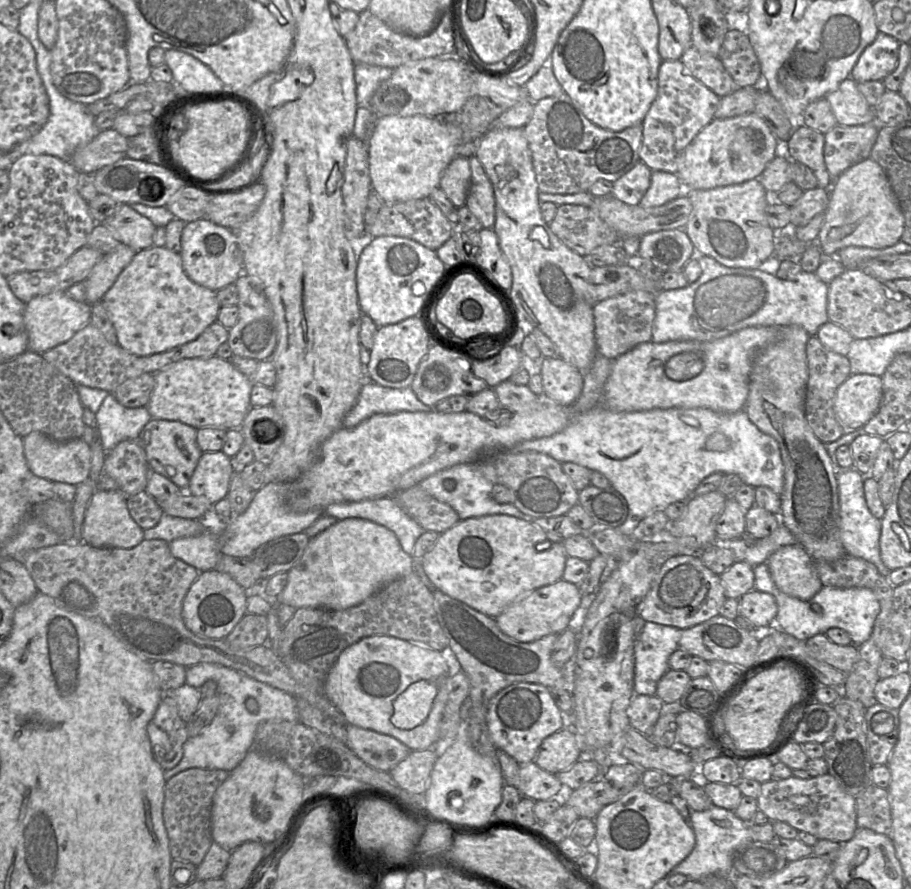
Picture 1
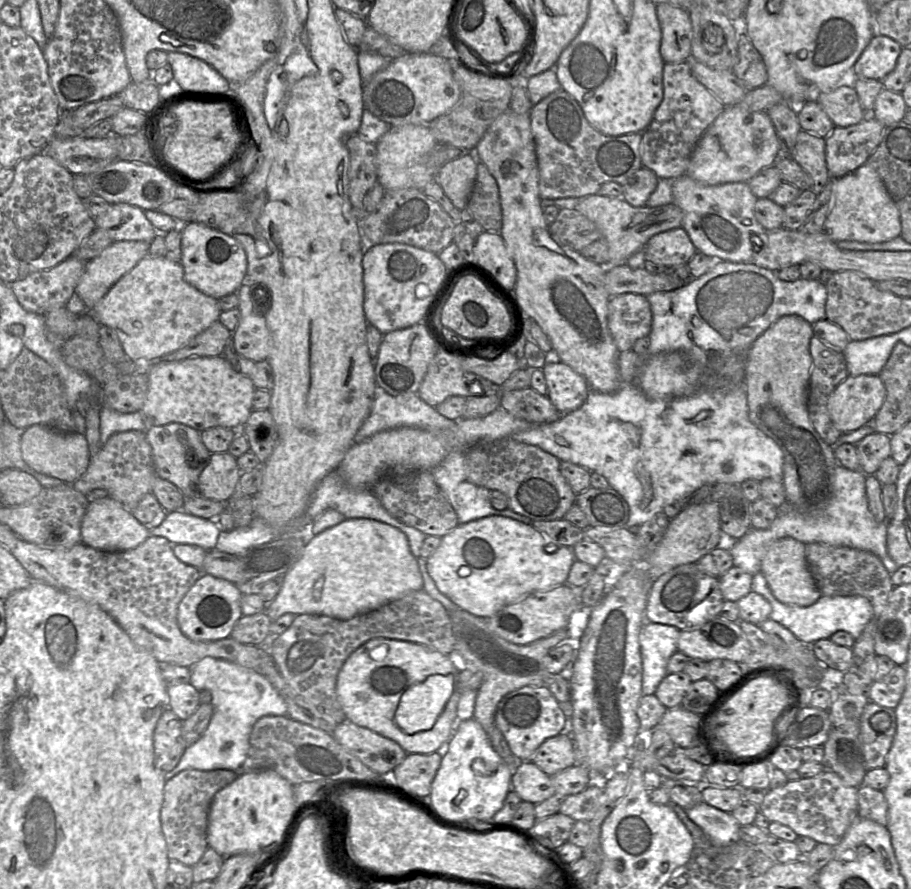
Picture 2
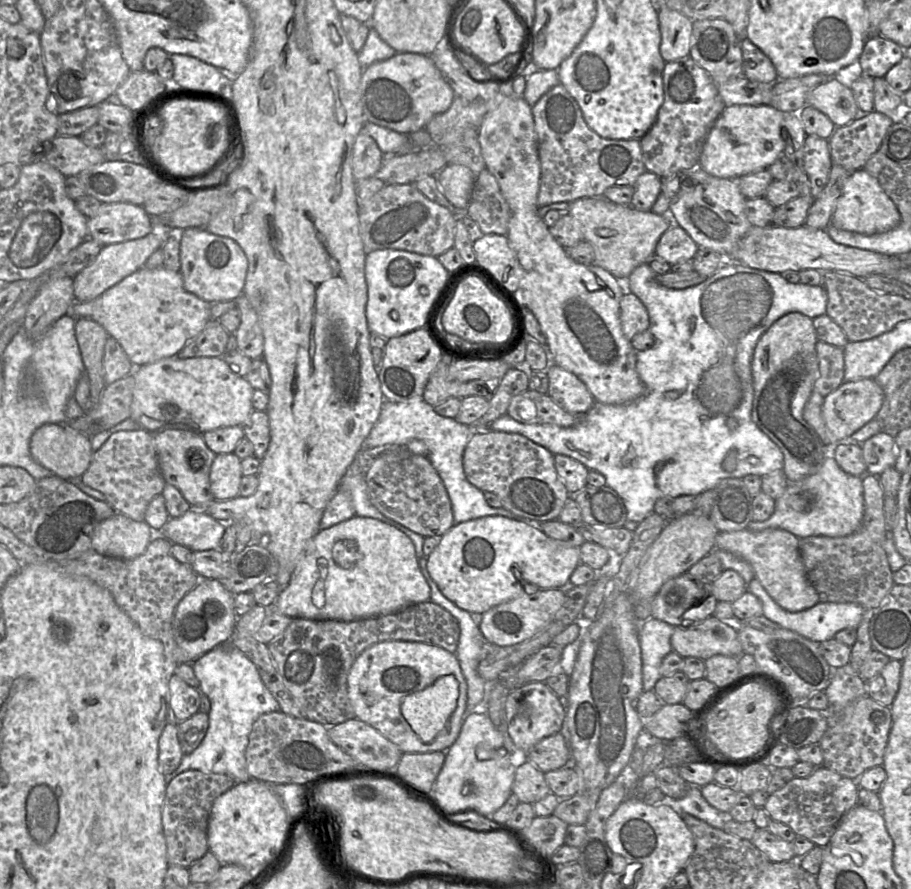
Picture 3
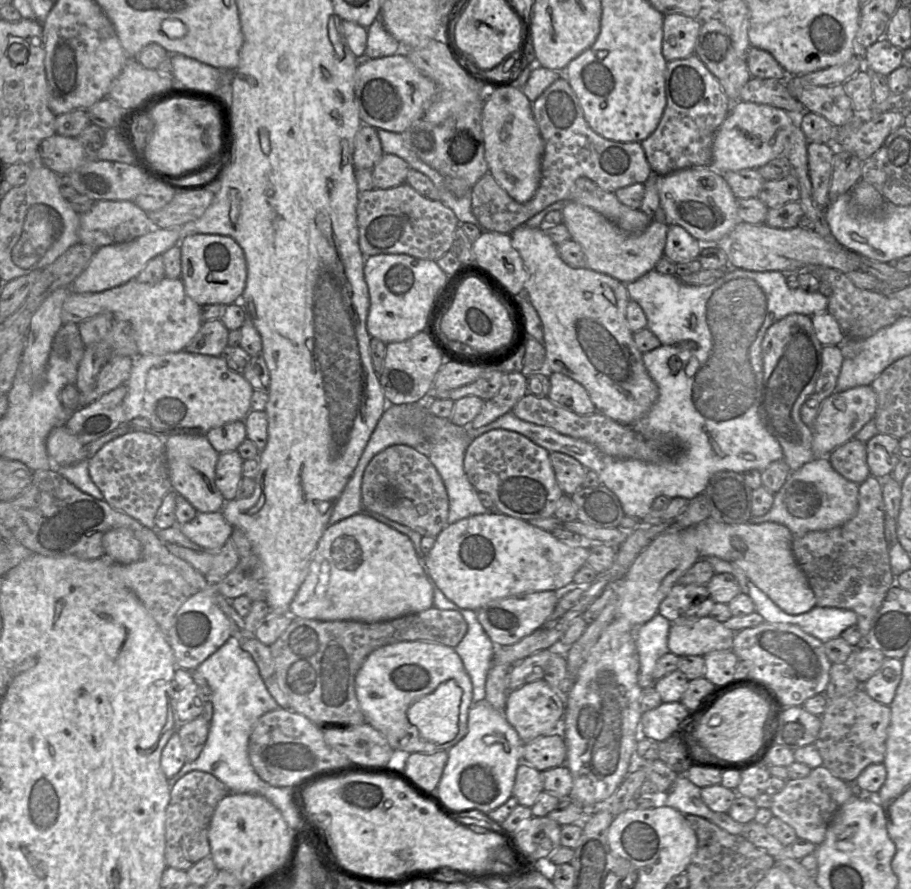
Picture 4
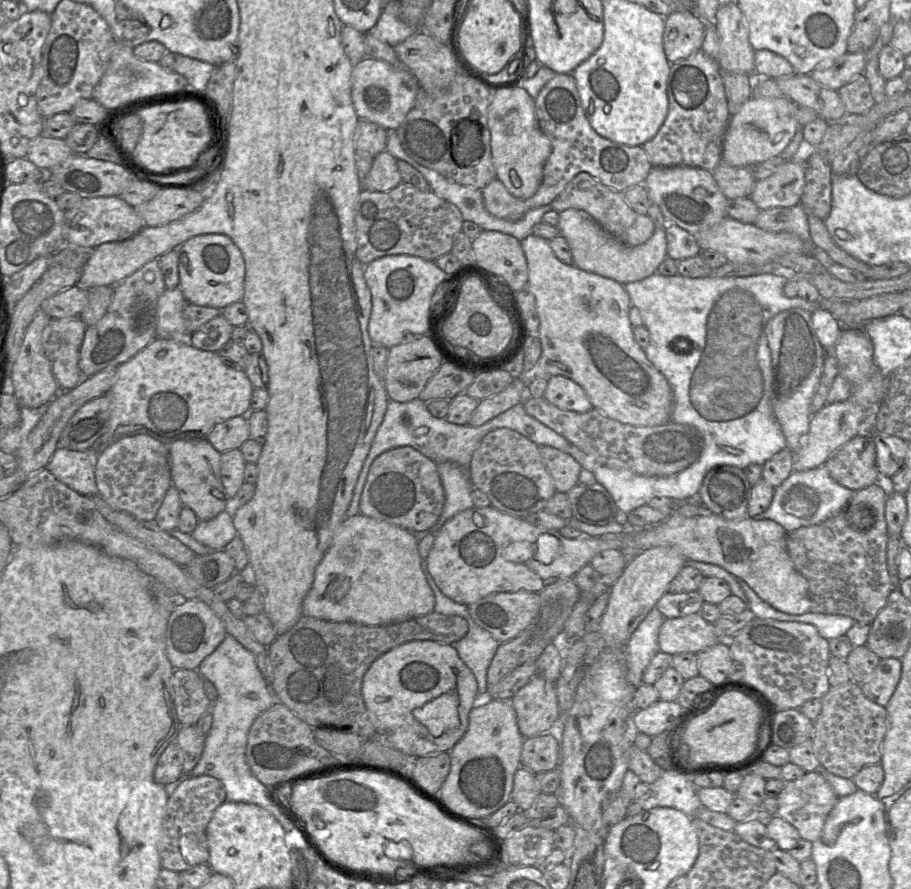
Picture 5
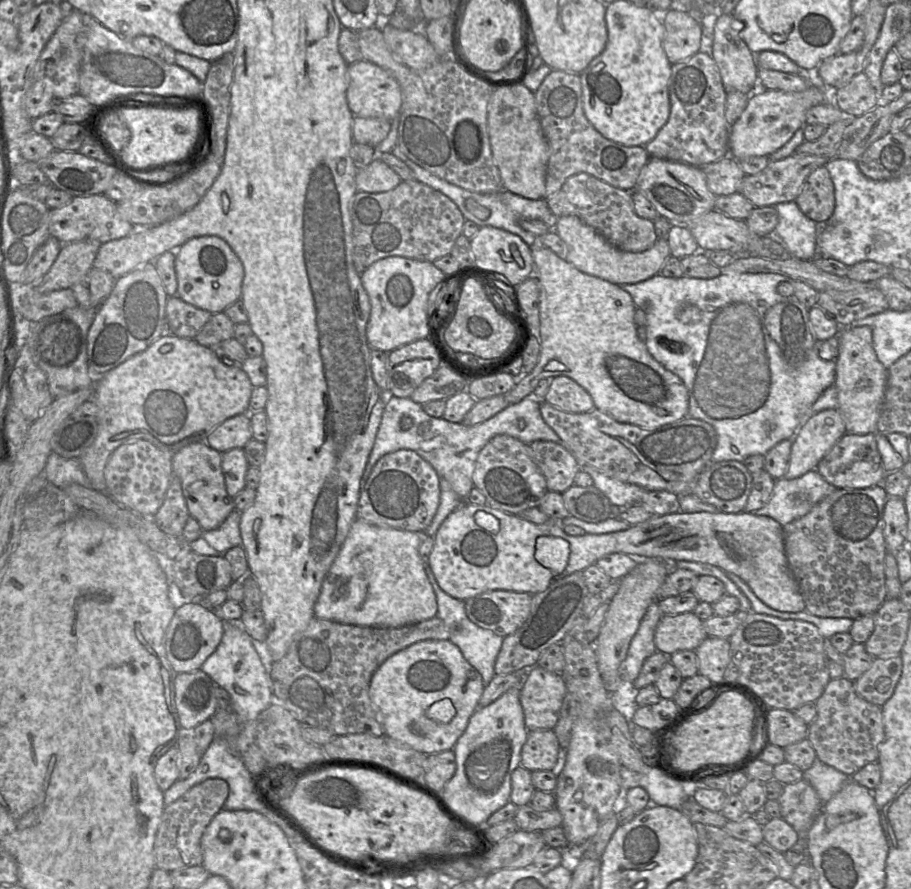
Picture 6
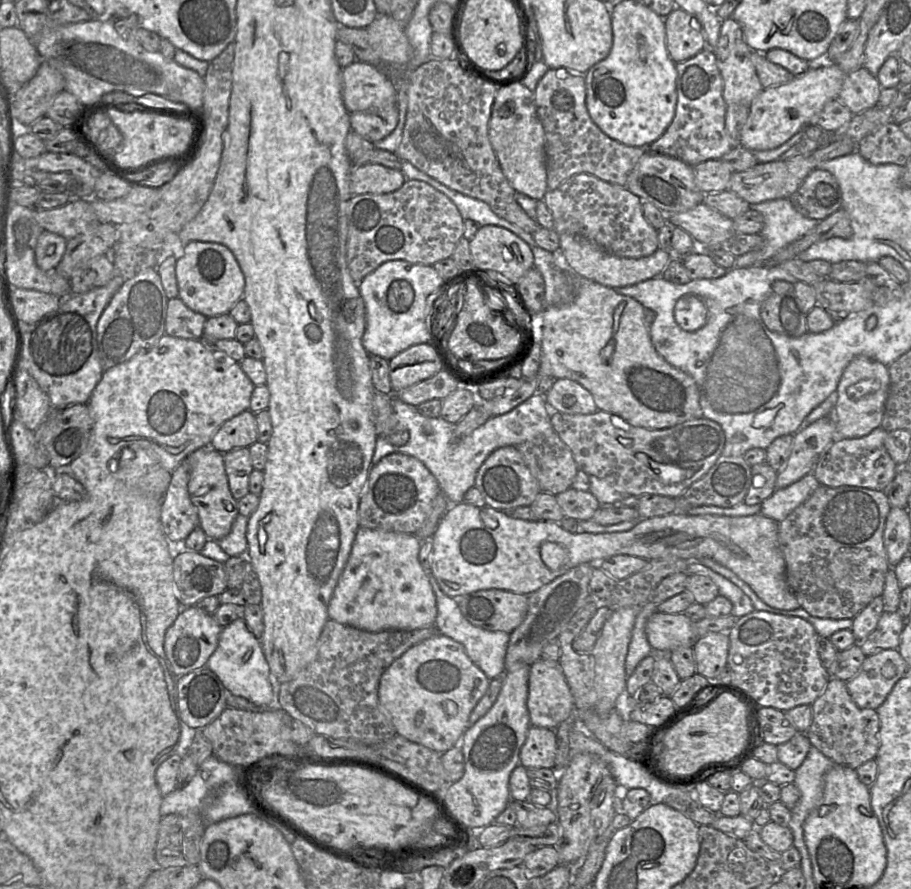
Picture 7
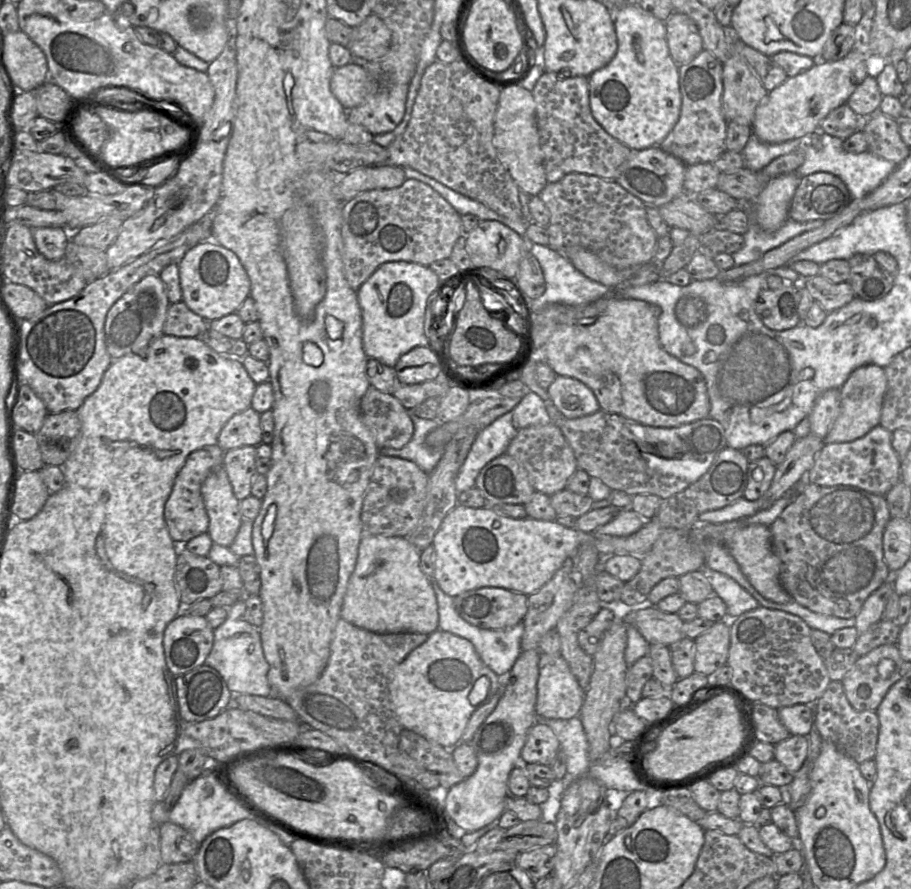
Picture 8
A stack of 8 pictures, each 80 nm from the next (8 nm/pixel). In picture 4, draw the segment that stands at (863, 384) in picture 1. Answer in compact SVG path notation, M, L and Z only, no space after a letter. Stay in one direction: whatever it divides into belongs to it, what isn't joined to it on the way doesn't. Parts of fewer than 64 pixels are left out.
M871 385L837 391L827 397L821 404L813 427L812 452L814 459L828 457L835 448L855 438L864 425L875 418L877 407L877 394Z

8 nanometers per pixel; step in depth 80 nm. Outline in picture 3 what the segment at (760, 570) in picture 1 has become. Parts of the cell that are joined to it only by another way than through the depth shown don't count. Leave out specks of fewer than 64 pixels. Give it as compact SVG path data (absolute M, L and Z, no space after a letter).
M754 577L747 585L747 590L757 596L762 602L763 615L780 627L792 630L815 642L822 642L834 638L838 631L846 628L857 629L860 624L864 610L862 606L854 602L818 602L816 605L797 612L790 612L778 605L768 594L759 580Z

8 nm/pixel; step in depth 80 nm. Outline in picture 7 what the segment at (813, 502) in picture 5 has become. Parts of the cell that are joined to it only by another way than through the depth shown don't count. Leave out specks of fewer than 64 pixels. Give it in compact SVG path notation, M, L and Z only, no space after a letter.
M809 473L788 487L776 489L770 497L760 504L759 514L779 523L804 503L819 486L820 483L815 476Z

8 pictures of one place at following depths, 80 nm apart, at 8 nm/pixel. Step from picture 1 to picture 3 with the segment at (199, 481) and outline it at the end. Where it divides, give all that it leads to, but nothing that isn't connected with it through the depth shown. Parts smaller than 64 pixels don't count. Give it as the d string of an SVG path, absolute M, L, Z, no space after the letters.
M233 452L217 454L209 474L213 497L216 500L228 500L239 496L242 476L240 458Z

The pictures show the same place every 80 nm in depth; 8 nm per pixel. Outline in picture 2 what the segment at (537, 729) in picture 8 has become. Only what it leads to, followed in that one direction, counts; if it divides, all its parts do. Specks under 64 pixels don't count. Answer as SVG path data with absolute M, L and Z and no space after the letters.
M567 717L565 731L546 739L530 760L549 776L572 767L578 763L578 753L571 735L572 718Z

